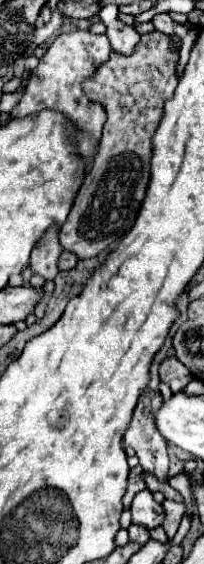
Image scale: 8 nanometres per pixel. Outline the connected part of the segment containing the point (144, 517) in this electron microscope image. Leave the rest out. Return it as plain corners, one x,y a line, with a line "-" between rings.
149,490
137,492
137,496
133,498
133,504
131,504
129,510
133,514
133,522
141,524
141,526
145,526
149,530
163,524
163,508
161,508
161,504
157,504
153,500

